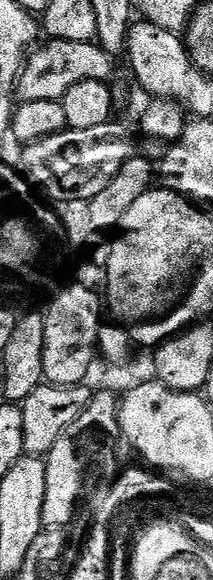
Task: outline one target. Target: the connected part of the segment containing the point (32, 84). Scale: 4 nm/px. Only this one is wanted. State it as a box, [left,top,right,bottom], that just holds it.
[16,38,113,103]

